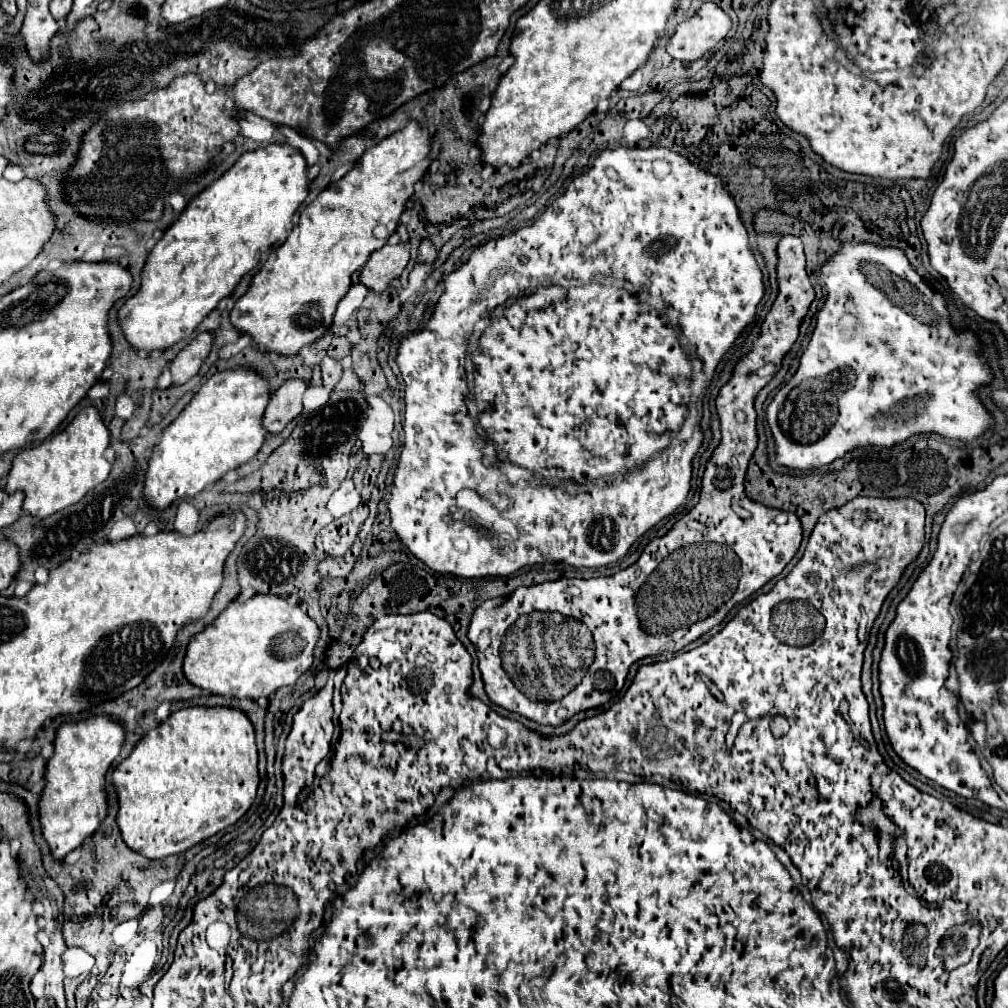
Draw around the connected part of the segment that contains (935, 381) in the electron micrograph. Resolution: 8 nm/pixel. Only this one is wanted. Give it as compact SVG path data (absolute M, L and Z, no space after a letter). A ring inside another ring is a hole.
M854 240L840 242L838 252L822 264L820 278L828 296L816 316L814 334L800 356L798 372L776 392L774 402L766 410L778 466L786 466L794 474L810 472L832 464L836 458L844 458L858 446L892 448L914 434L928 432L970 444L996 426L994 416L978 398L980 388L990 386L994 374L990 364L980 356L980 342L974 330L960 330L952 324L948 302L920 278L904 248ZM890 274L898 282L908 284L908 288L890 288ZM832 372L836 372L834 378L822 378ZM804 378L812 386L802 388L800 382Z

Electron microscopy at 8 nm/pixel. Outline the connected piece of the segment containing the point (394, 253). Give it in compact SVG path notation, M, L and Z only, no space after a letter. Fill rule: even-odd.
M386 244L370 254L368 262L360 272L360 282L374 292L384 292L390 286L390 282L402 274L408 260L410 252L406 244Z

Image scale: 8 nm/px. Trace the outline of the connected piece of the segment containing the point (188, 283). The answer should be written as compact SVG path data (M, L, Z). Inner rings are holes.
M268 144L244 152L230 170L186 206L178 220L164 232L162 240L152 248L142 270L140 290L118 310L126 340L138 350L152 352L156 348L170 348L182 338L192 336L218 302L230 296L242 276L260 262L260 256L288 238L294 228L294 216L308 204L308 188L308 162L298 148L290 144Z

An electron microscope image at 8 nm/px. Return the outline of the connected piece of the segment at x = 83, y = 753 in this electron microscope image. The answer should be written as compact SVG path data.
M98 714L80 722L66 722L58 728L54 740L54 754L46 764L46 786L40 798L42 832L56 860L64 858L68 852L78 848L84 842L84 838L92 836L98 830L100 822L106 818L108 814L108 792L104 790L106 774L112 762L116 760L116 756L120 754L124 740L126 740L126 730L118 720L114 720L108 714Z

